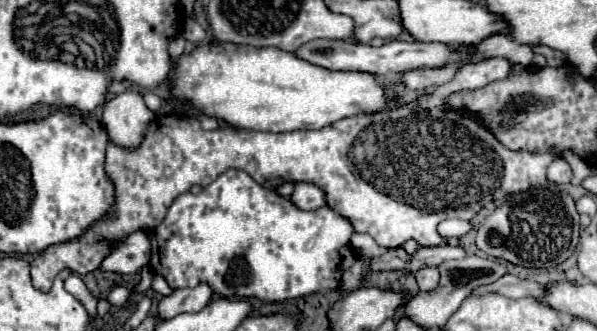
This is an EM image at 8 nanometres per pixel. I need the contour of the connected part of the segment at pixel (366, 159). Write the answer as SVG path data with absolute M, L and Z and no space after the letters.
M482 59L478 63L468 63L468 65L462 65L458 69L458 73L454 75L452 81L436 87L432 93L426 93L426 95L420 95L418 99L410 101L410 103L404 103L404 105L396 105L388 111L378 111L378 113L370 113L370 115L354 115L354 117L346 117L346 119L340 119L332 125L326 125L322 129L308 129L308 131L290 131L290 133L270 133L270 131L248 131L248 129L232 129L232 127L226 127L226 129L218 129L218 131L204 131L200 127L200 123L196 119L190 119L190 117L180 117L180 115L158 115L156 119L150 121L146 133L144 133L144 139L142 143L136 147L136 149L126 149L126 147L120 147L112 141L108 141L108 151L106 151L106 171L108 175L112 177L114 185L116 185L116 203L114 203L114 211L112 215L104 217L100 223L96 223L90 231L86 231L80 239L72 241L72 243L64 243L64 245L52 245L48 247L44 253L40 253L34 261L32 261L32 285L42 291L42 293L48 293L50 287L52 287L52 281L54 277L64 269L72 269L74 273L80 273L80 275L88 275L96 269L100 269L102 261L114 251L114 243L120 243L124 241L128 235L136 233L136 231L144 231L144 233L150 233L158 227L158 223L162 223L170 203L190 191L192 185L200 185L200 187L206 187L206 183L214 181L222 171L226 169L242 169L246 171L256 183L260 183L262 187L268 187L268 189L274 189L274 187L280 187L282 183L292 183L292 181L308 181L308 183L314 183L318 185L320 189L324 189L324 195L326 195L326 201L328 205L338 211L342 217L350 219L350 223L354 225L354 231L356 233L368 233L378 245L382 247L400 247L406 239L416 239L420 243L420 247L434 247L434 245L440 245L442 237L436 233L436 225L442 221L442 219L450 219L450 217L456 217L456 219L466 219L466 221L472 221L476 217L476 213L486 207L488 203L492 203L496 199L496 193L498 193L498 199L502 199L504 195L510 195L510 193L518 193L518 191L530 191L530 187L544 187L544 185L550 185L550 181L546 179L546 169L550 167L550 163L558 157L554 151L544 151L544 153L532 153L532 151L510 151L508 147L502 147L502 143L498 143L498 139L494 139L494 135L490 133L490 129L474 117L472 111L468 109L452 109L448 107L448 97L452 93L462 93L464 89L482 89L486 87L488 83L492 81L502 81L510 75L512 71L512 65L506 61L506 59Z

